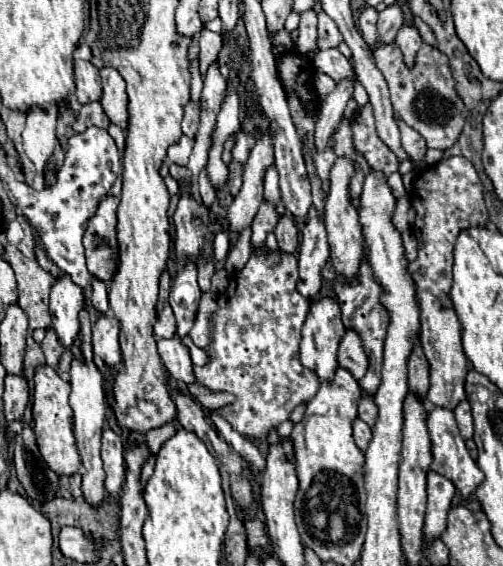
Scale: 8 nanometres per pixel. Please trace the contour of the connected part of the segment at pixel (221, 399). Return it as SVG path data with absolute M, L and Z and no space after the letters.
M189 385L189 391L207 409L221 409L221 407L231 405L235 401L233 393L227 393L227 391L209 391L203 385Z

